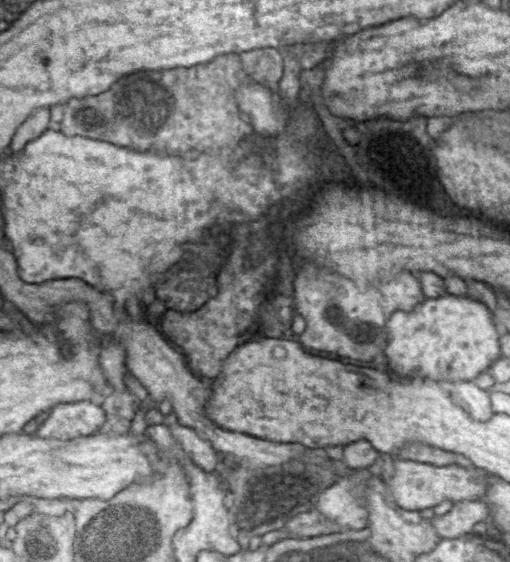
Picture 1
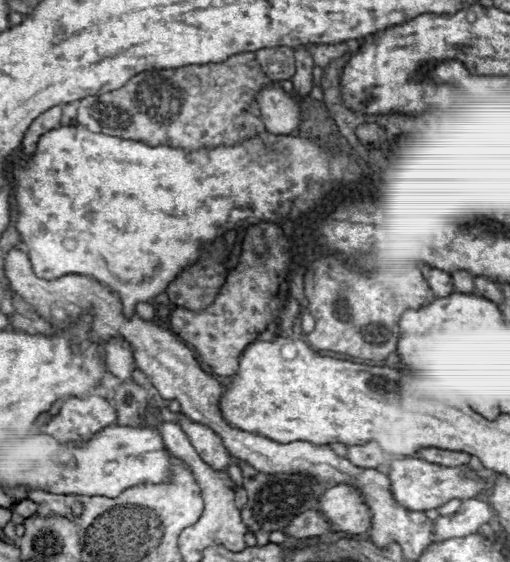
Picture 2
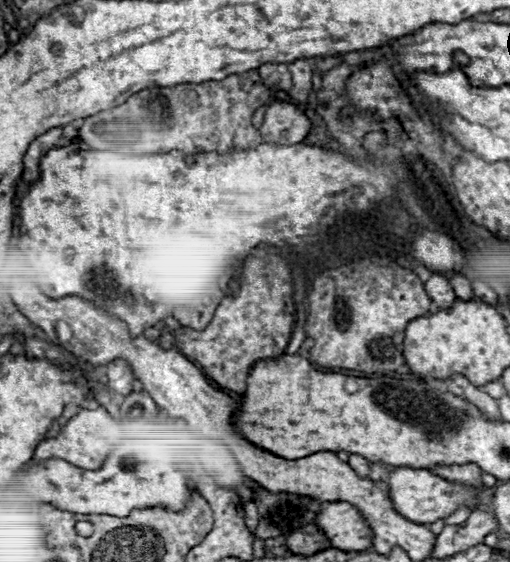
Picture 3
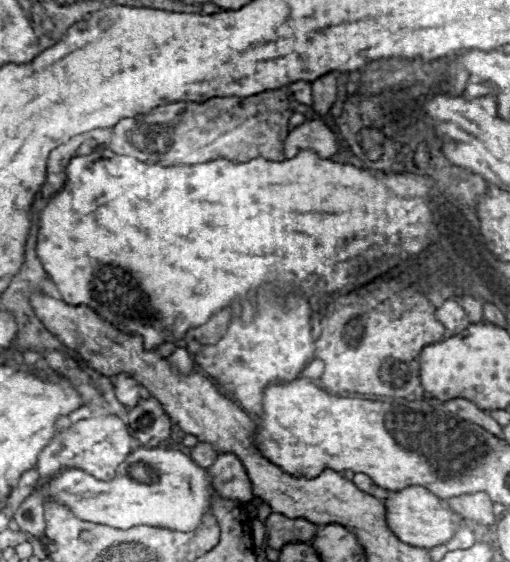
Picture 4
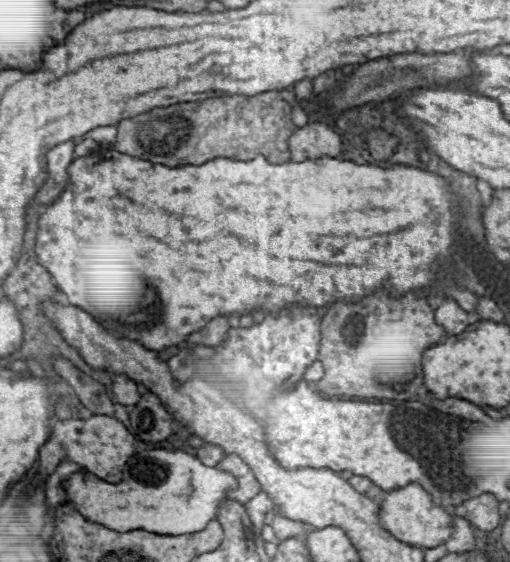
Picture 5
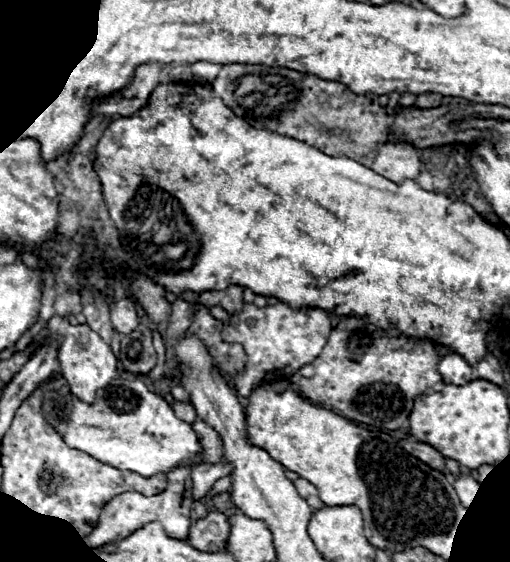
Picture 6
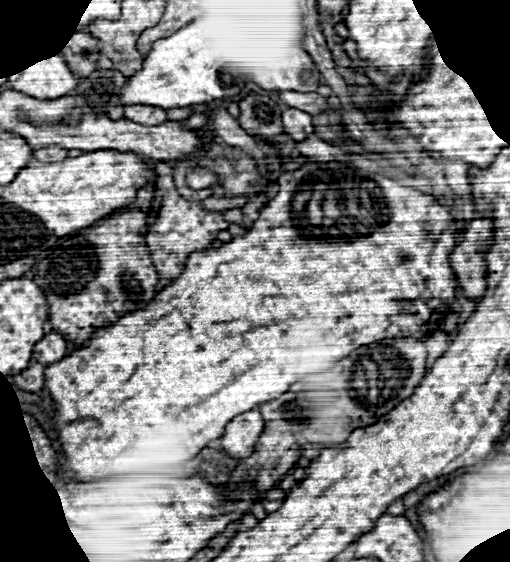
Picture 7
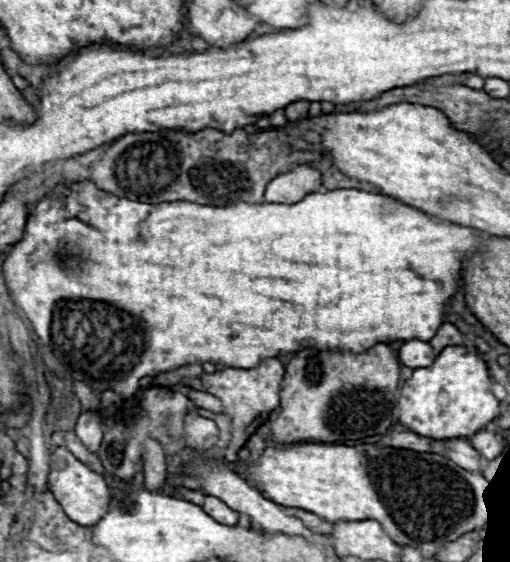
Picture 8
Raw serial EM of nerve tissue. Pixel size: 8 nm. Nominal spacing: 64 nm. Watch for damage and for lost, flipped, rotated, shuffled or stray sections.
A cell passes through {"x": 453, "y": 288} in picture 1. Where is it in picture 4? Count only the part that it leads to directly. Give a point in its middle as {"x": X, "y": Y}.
{"x": 472, "y": 306}

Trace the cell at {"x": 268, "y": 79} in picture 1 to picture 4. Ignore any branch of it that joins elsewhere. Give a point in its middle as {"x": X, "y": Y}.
{"x": 302, "y": 91}

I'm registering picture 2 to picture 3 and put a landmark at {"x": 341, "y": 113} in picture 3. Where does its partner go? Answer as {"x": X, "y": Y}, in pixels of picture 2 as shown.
{"x": 343, "y": 99}

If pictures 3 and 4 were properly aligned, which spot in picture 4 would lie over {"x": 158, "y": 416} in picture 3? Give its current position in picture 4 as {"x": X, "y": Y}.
{"x": 166, "y": 428}

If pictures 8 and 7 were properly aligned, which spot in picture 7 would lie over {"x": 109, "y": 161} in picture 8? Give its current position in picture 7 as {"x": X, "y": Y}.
{"x": 412, "y": 365}

